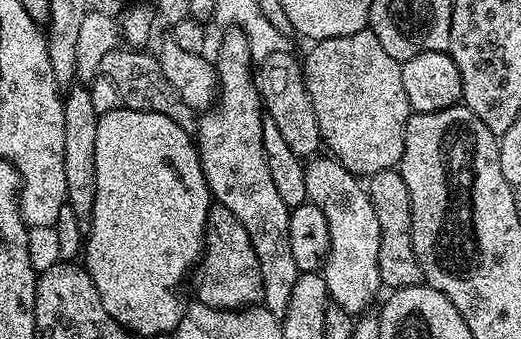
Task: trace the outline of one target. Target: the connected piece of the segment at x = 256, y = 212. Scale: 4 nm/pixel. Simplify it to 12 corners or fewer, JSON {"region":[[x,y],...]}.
{"region":[[246,38],[214,57],[198,120],[213,201],[250,234],[263,307],[283,317],[300,271],[266,166],[266,113]]}

